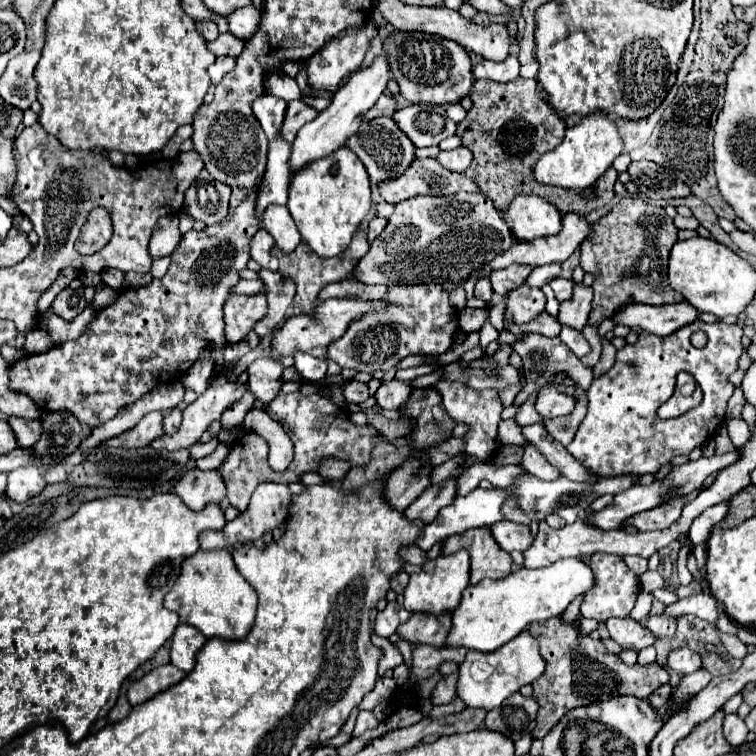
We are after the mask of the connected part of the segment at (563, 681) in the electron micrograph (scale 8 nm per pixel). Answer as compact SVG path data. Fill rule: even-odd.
M562 617L548 619L548 623L532 623L528 631L538 639L540 653L546 661L546 671L532 683L534 687L534 699L540 705L536 727L532 735L536 739L544 737L570 709L596 703L596 701L608 701L612 697L620 695L634 695L638 699L646 699L652 691L652 673L648 665L626 665L620 661L620 657L608 653L606 645L602 641L594 641L590 635L586 635L578 627L578 619L566 623Z

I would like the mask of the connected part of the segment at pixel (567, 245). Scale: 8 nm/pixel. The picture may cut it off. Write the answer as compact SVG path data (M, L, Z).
M566 213L562 231L556 235L540 237L528 243L516 243L512 245L504 255L498 255L494 263L488 263L482 271L488 275L488 271L504 269L512 263L520 265L546 265L546 263L562 263L566 261L586 239L592 237L594 225L588 223L578 213Z

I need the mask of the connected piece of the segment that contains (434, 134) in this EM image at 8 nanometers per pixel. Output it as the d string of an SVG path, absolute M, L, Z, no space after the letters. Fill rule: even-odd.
M408 105L398 109L392 119L416 147L438 145L442 139L456 133L456 123L446 117L444 105Z

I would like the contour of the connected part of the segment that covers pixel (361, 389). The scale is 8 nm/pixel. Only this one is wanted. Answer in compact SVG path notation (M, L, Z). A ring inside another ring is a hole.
M356 379L346 381L344 387L342 387L342 393L344 393L346 401L350 401L350 403L362 403L370 397L368 395L368 383L362 383L362 381L356 381Z

